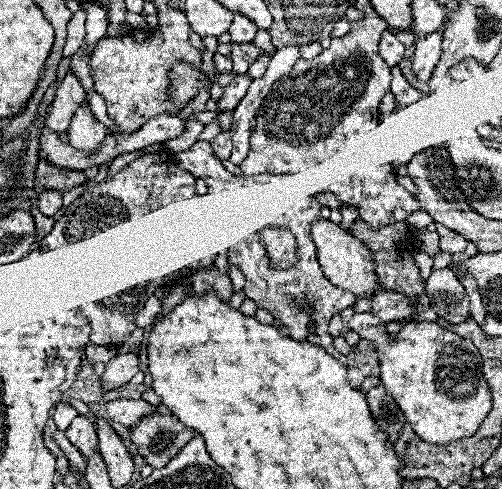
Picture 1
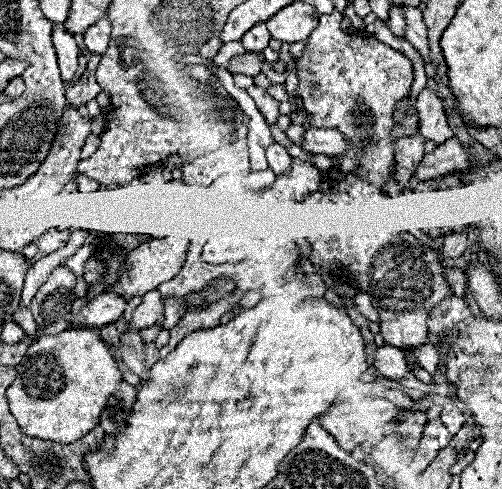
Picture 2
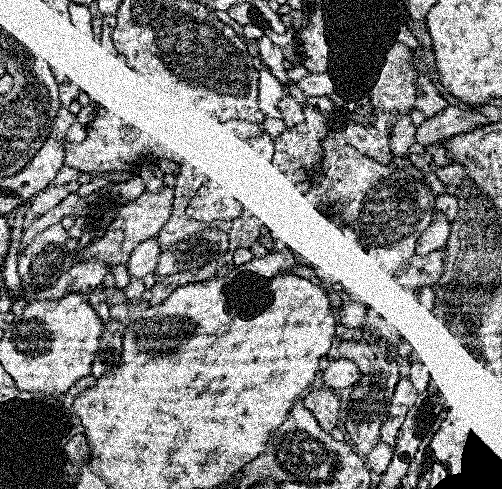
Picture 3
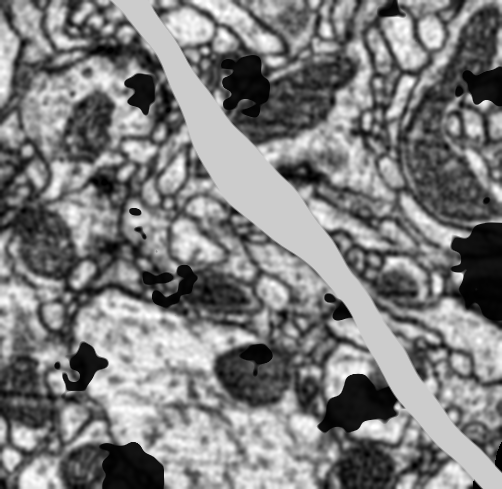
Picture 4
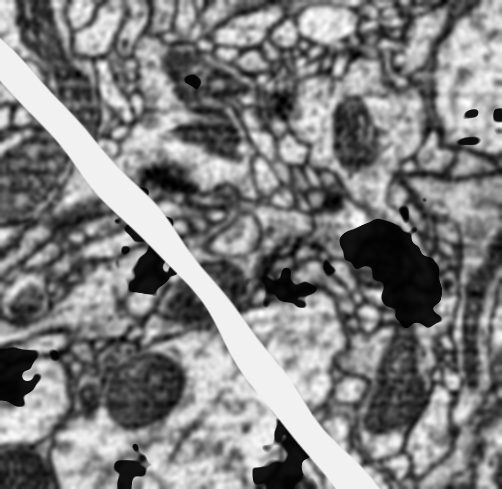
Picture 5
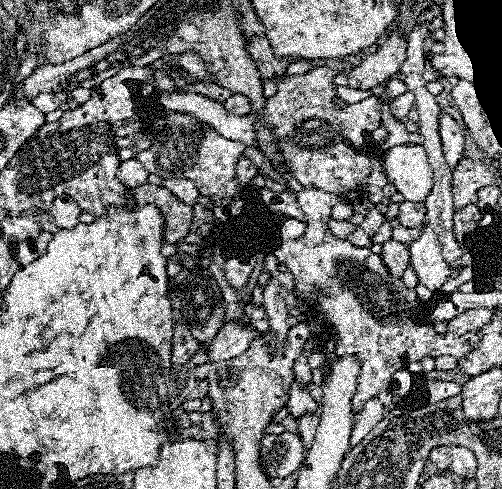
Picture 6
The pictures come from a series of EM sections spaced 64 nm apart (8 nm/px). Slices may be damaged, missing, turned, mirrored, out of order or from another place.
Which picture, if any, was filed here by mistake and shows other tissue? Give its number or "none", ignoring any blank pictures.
none

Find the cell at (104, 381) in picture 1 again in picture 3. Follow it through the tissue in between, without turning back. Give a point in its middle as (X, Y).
(352, 315)

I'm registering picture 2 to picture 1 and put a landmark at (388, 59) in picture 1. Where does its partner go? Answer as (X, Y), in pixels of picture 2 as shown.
(100, 51)

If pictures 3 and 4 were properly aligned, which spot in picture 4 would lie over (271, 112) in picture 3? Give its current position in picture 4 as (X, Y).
(176, 186)

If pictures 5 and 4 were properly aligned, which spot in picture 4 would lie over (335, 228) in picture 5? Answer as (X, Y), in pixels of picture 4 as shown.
(96, 223)

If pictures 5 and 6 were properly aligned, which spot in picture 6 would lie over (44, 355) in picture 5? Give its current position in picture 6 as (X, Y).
(216, 452)

